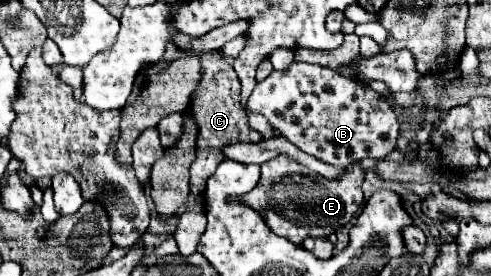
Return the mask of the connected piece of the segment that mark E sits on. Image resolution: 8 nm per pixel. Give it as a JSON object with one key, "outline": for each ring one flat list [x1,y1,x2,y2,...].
{"outline":[[277,159,277,163,273,163,273,169,269,169,271,165,265,163,261,167,261,179,257,187,247,195,229,197,227,201,243,203,259,211,271,231,275,231,279,237,289,239,295,245,299,245,305,237,329,237,331,233,339,231,343,225,351,223,357,217,365,201,361,191,365,169,349,169,347,175,327,181,315,173,299,175,295,173,295,169,283,167,285,161,287,159]]}

